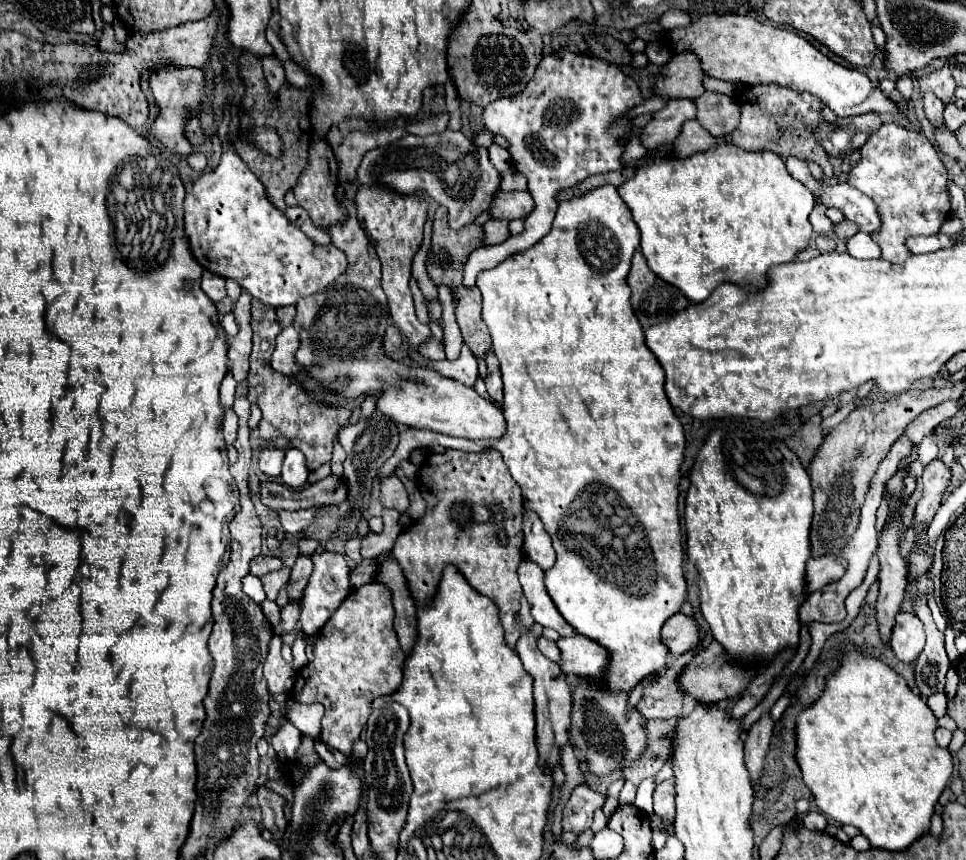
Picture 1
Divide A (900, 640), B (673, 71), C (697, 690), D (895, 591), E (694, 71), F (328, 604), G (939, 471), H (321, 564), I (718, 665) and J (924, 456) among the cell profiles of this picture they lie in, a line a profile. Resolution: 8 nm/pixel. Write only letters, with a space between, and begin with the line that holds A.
A
B E
C I
D
F H
G
J

